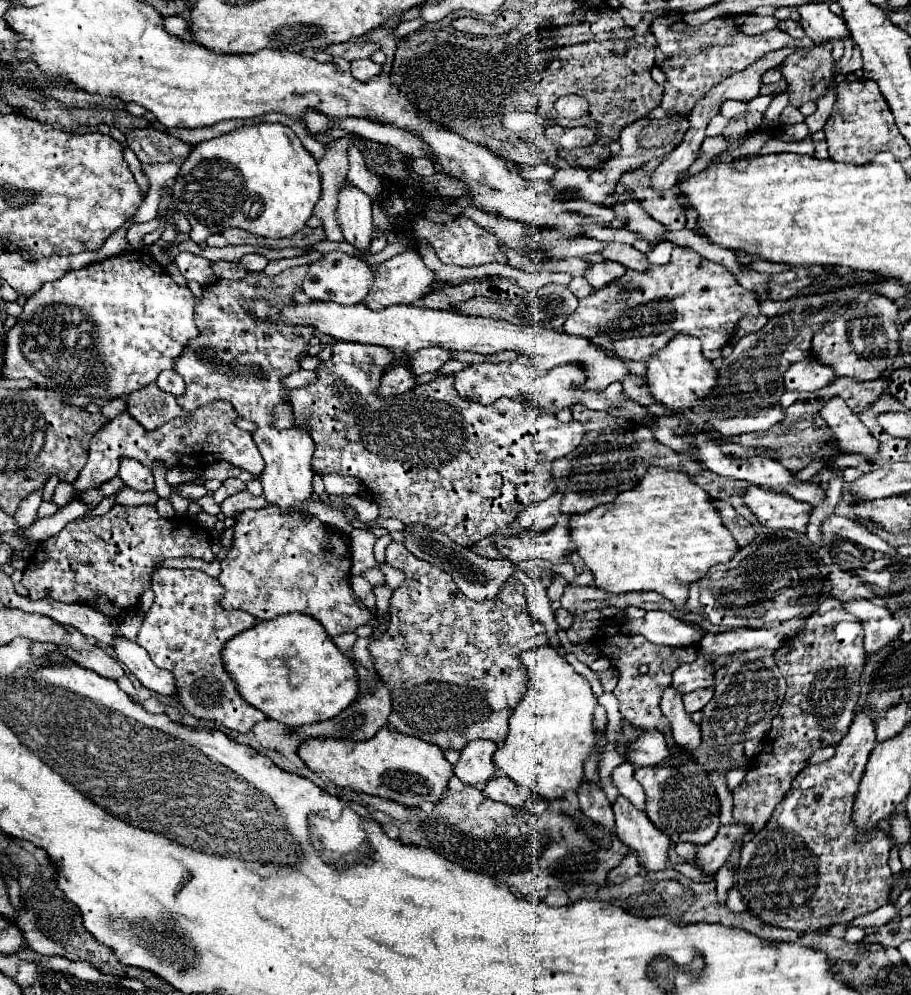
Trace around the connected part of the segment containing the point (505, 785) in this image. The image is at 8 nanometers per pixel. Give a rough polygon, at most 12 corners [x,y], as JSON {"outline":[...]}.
{"outline":[[504,775],[490,779],[488,799],[524,807],[516,783]]}

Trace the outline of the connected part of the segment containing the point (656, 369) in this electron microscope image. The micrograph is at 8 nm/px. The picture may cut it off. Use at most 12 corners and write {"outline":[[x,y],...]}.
{"outline":[[676,335],[650,357],[646,383],[672,411],[702,405],[718,383],[700,339]]}

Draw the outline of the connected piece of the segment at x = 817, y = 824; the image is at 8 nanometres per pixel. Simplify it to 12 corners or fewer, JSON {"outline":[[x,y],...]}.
{"outline":[[862,707],[736,873],[762,921],[818,931],[888,903],[890,839],[852,805],[876,743]]}

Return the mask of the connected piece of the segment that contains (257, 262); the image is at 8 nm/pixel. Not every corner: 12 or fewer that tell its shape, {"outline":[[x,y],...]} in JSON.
{"outline":[[252,253],[240,259],[248,271],[262,271],[268,259]]}

